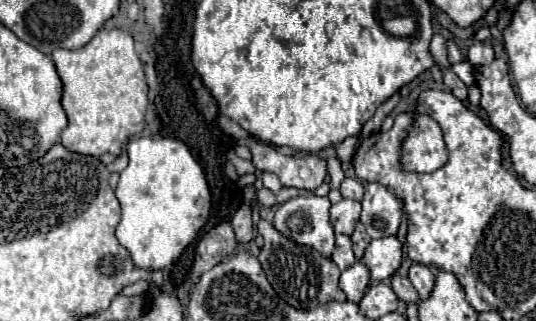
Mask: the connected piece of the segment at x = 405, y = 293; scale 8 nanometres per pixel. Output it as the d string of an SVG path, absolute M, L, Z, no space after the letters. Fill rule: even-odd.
M393 277L393 291L397 293L399 299L403 299L405 303L419 303L419 295L415 291L415 287L411 285L411 281L407 277Z

